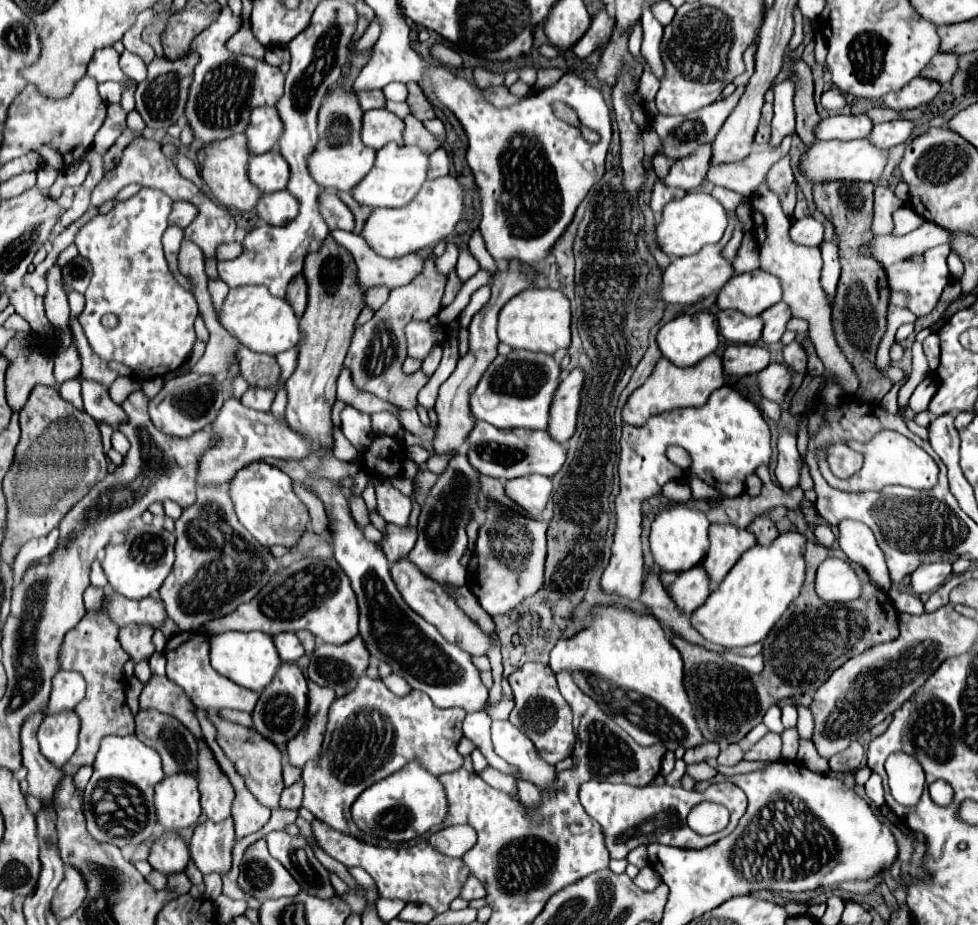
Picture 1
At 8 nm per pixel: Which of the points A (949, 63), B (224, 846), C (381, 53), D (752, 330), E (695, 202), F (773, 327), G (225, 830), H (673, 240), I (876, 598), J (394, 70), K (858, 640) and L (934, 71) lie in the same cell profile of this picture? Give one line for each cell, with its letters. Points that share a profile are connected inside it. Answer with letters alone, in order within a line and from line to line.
A L
B G
C J
D
E H
F
I K

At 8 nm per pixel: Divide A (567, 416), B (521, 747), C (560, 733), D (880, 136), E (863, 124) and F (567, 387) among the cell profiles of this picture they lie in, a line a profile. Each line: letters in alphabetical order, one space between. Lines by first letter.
A F
B
C
D
E

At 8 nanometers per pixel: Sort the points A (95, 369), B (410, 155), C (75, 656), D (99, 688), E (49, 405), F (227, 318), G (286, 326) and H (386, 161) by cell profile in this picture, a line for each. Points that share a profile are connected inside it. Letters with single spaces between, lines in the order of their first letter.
A
B H
C D
E
F G

